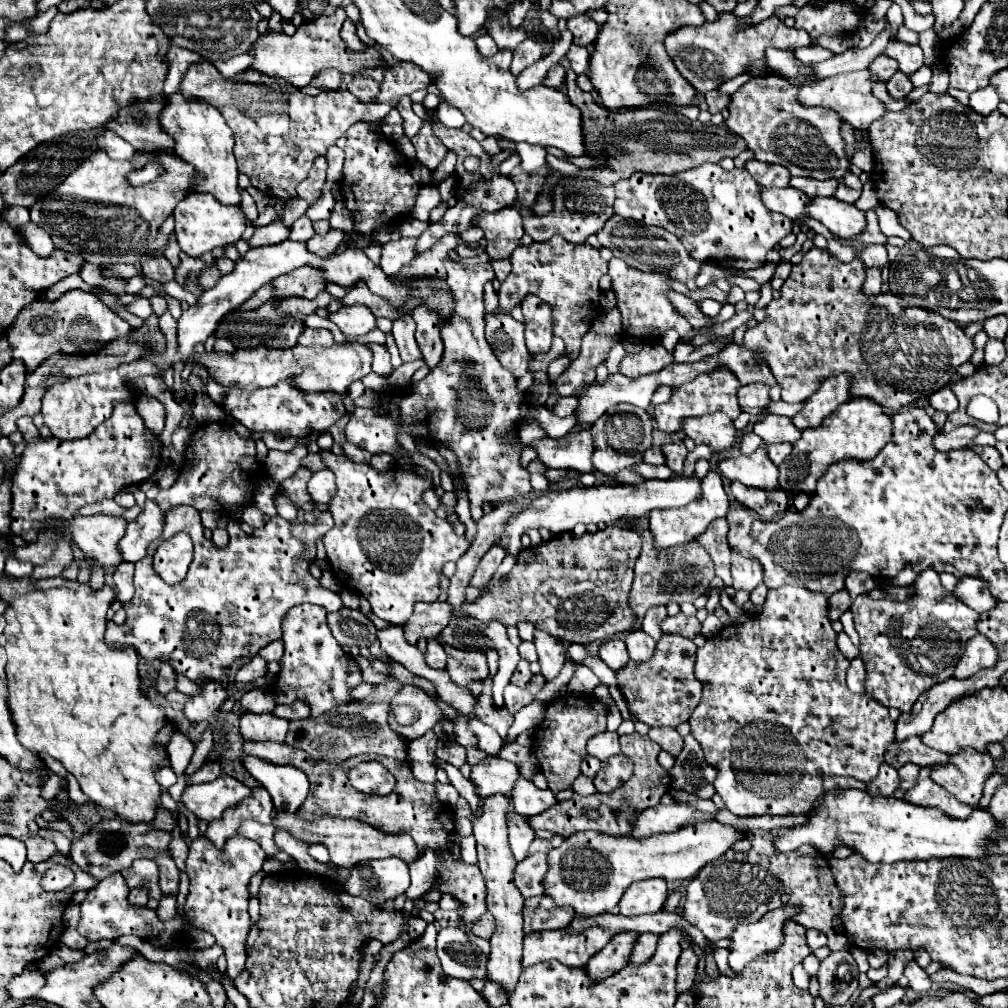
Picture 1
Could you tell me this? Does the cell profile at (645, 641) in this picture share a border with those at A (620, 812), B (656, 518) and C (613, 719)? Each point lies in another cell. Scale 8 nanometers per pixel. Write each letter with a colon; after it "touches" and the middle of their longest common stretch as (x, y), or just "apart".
A: apart
B: apart
C: apart

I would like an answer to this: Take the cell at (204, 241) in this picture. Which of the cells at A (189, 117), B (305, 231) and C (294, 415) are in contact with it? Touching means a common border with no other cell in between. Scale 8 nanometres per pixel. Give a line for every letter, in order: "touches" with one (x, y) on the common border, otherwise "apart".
A: touches (216, 199)
B: apart
C: apart

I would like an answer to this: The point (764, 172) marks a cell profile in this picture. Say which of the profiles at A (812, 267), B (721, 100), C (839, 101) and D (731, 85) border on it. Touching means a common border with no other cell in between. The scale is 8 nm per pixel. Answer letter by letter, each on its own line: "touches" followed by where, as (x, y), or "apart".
A: apart
B: apart
C: apart
D: apart

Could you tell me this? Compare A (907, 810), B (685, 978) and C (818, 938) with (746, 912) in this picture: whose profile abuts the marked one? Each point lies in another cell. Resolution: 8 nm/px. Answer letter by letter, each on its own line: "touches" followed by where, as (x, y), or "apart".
A: touches (797, 848)
B: apart
C: touches (824, 934)

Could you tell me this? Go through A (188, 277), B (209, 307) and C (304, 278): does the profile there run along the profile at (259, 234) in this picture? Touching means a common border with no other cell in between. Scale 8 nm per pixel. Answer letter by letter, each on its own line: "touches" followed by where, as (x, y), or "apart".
A: apart
B: touches (270, 244)
C: apart

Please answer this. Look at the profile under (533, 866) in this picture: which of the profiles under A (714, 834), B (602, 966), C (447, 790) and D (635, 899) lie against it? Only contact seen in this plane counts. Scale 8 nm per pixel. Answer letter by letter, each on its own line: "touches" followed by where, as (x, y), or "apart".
A: touches (544, 874)
B: apart
C: apart
D: apart

